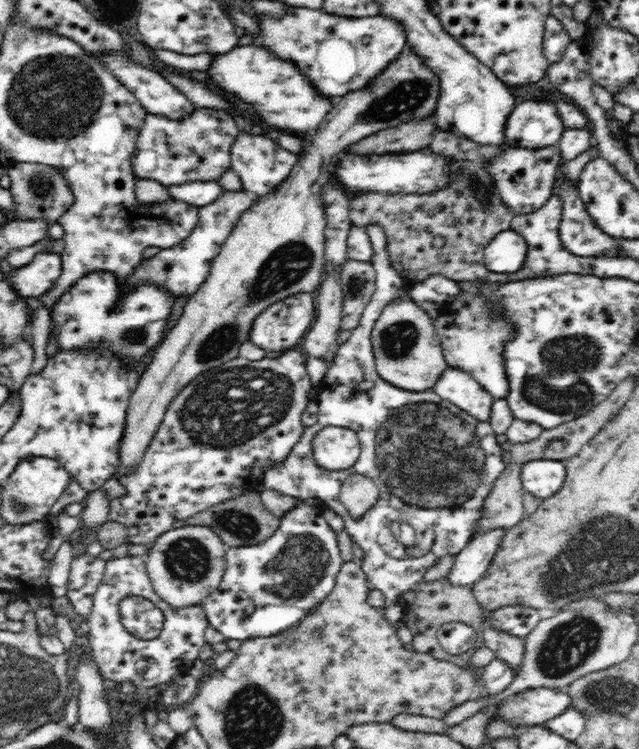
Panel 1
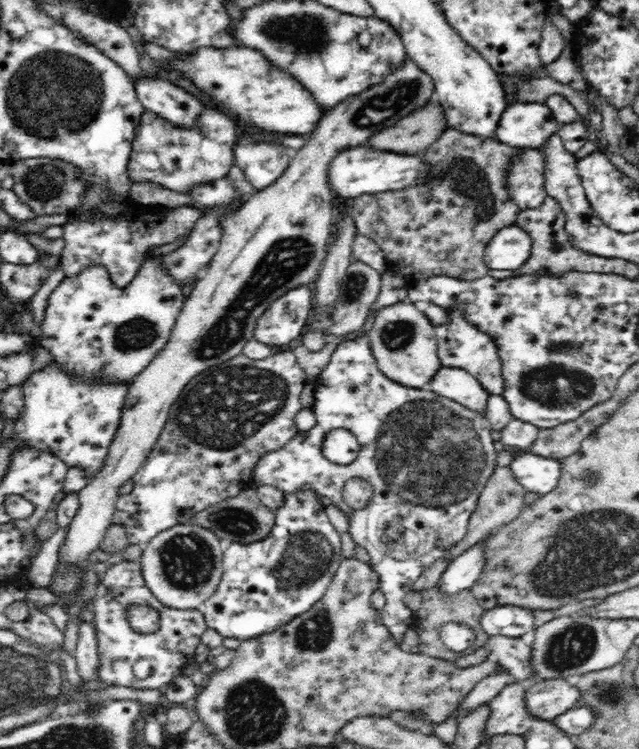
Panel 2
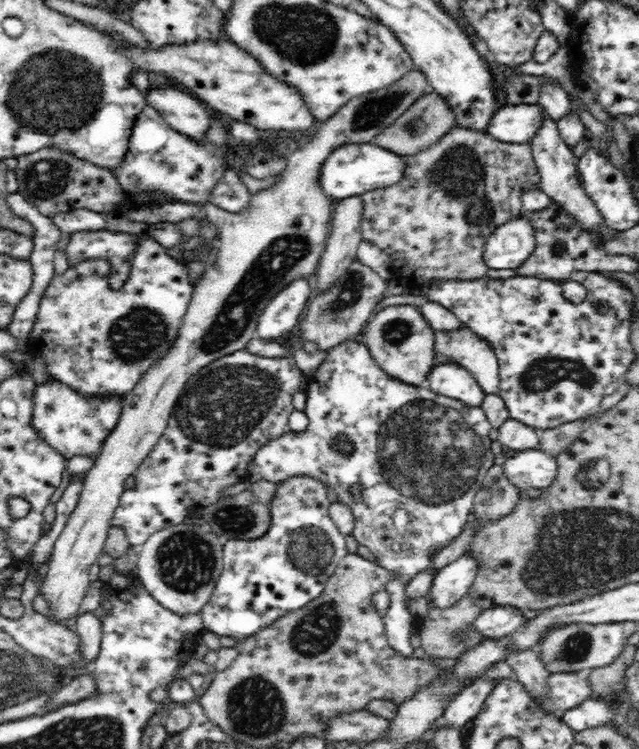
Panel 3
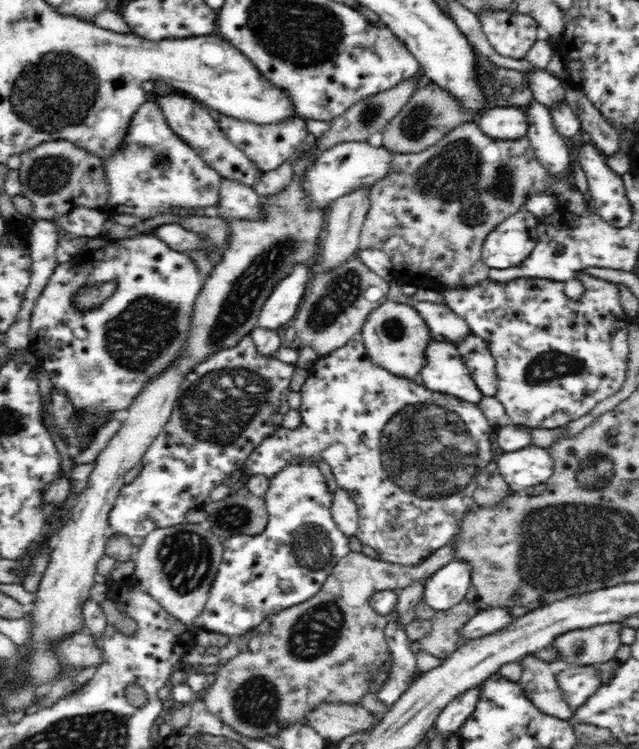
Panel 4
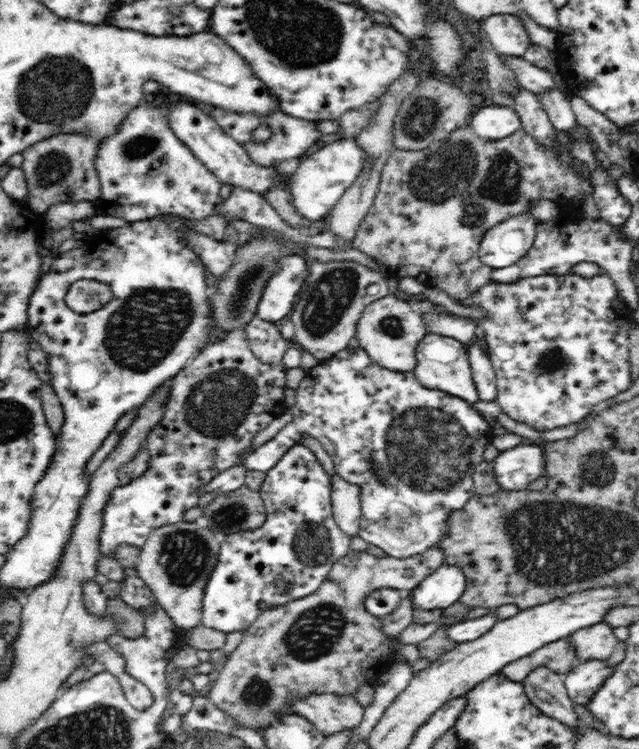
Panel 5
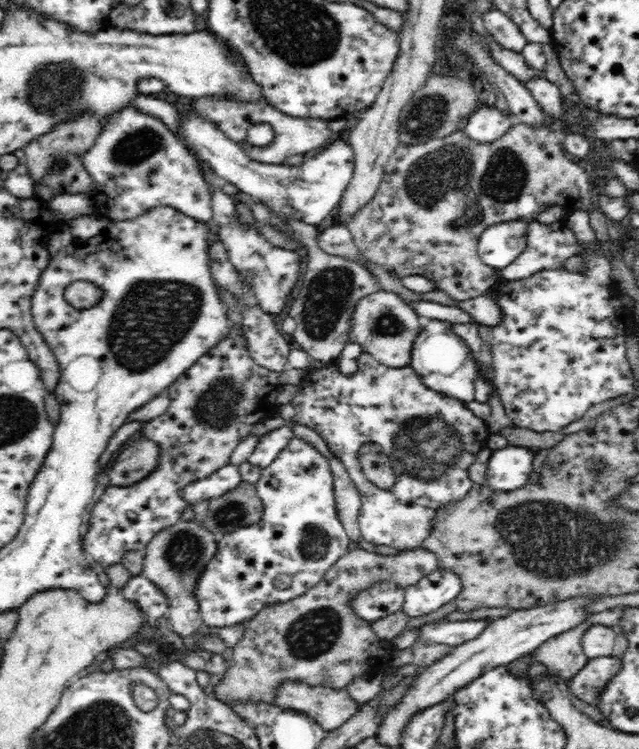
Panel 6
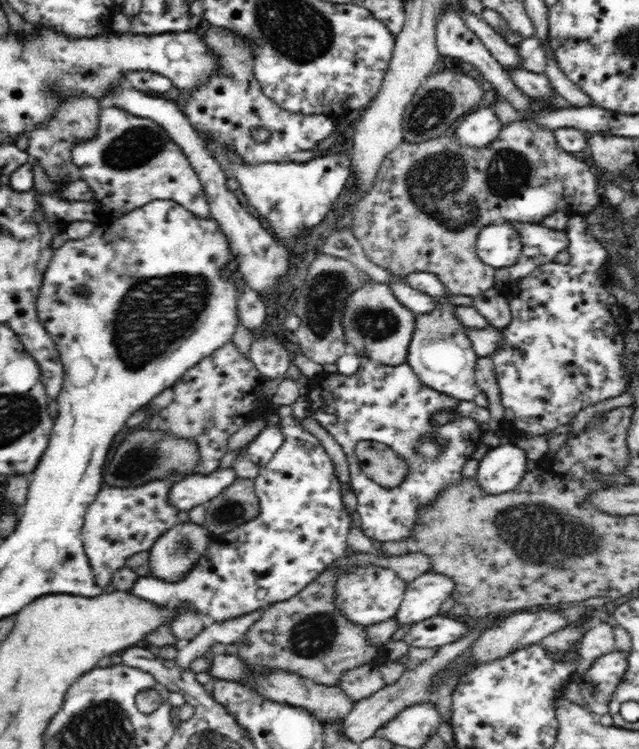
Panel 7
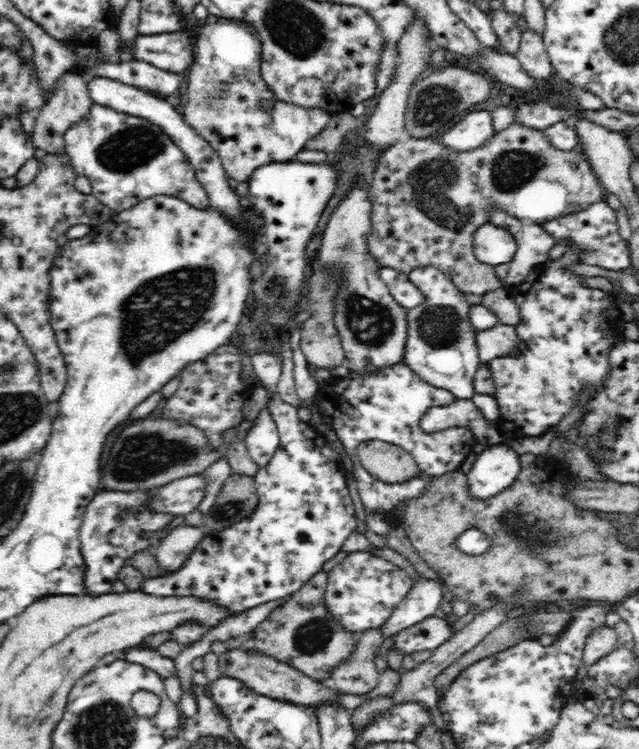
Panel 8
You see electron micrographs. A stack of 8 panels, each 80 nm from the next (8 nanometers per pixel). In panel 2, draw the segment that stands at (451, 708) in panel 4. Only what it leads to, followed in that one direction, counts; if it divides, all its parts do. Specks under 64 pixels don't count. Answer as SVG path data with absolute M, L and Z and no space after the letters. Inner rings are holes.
M500 664L496 666L496 670L492 674L488 674L464 697L462 704L459 704L459 712L461 716L467 715L478 705L489 702L492 697L500 694L500 691L508 683L516 682L515 678L505 670Z

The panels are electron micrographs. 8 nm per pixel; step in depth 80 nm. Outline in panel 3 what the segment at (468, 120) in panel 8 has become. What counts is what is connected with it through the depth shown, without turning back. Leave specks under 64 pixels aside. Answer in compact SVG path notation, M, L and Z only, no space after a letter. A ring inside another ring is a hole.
M539 103L504 105L493 114L487 133L500 142L530 144L546 117Z

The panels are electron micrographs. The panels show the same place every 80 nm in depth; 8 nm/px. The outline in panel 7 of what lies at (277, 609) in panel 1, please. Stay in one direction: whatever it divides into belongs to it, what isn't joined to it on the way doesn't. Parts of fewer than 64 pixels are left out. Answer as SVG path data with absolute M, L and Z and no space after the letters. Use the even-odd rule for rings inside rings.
M280 406L278 414L282 418L284 444L275 452L268 464L259 467L257 478L253 480L255 494L259 497L259 513L256 518L237 526L230 532L212 535L205 555L198 559L196 566L183 579L171 583L156 577L138 577L128 593L144 599L156 607L166 607L177 600L184 600L202 615L209 616L222 624L246 613L264 609L271 604L296 596L305 586L316 580L317 575L330 568L340 558L346 556L348 530L352 527L351 512L343 502L343 490L335 473L331 455L322 448L316 435L302 428L292 418L290 406Z

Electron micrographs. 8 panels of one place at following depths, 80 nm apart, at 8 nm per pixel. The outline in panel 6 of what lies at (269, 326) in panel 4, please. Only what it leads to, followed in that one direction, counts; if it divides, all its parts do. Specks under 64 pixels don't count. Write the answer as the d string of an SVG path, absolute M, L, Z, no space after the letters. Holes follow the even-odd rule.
M198 160L203 166L205 178L212 186L212 221L218 224L220 240L229 252L229 258L233 261L237 270L247 270L251 272L251 288L255 293L258 307L266 313L266 315L278 315L282 312L288 297L294 290L300 278L300 255L296 251L285 250L270 245L259 233L250 227L244 225L236 219L235 202L231 196L227 196L222 191L223 180L204 163Z

